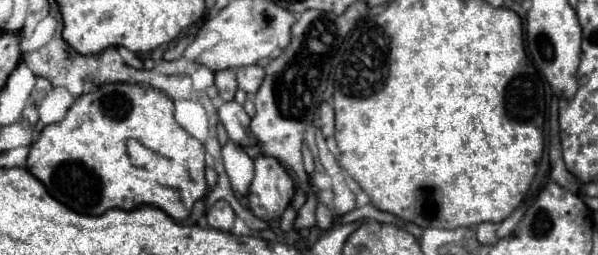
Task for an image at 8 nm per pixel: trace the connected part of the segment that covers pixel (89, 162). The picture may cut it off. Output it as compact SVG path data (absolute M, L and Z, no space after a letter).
M104 83L104 85L100 85L96 91L92 91L92 93L84 93L84 95L80 95L76 101L74 101L74 105L68 109L68 113L66 113L66 117L60 121L60 123L54 123L54 125L46 125L44 129L42 129L42 133L40 133L40 139L33 143L33 133L32 131L32 147L30 147L30 155L28 155L28 163L26 163L26 167L28 167L28 171L38 179L38 181L42 181L44 183L44 187L48 189L48 193L54 197L54 199L58 199L62 205L66 205L68 209L72 209L72 211L76 211L76 213L80 213L80 215L102 215L102 213L106 213L106 211L110 211L110 209L122 209L122 211L132 211L132 209L138 209L138 207L144 207L144 205L150 205L150 207L158 207L158 209L162 209L166 215L170 215L174 221L178 221L178 223L182 223L188 215L190 215L190 211L192 211L192 205L198 201L198 199L202 199L204 195L206 195L206 179L204 179L204 147L202 147L202 143L200 141L196 141L194 137L190 137L176 121L174 121L174 103L172 103L172 99L168 97L168 95L164 95L164 93L158 93L158 91L154 91L152 87L140 87L140 85L128 85L128 83Z

